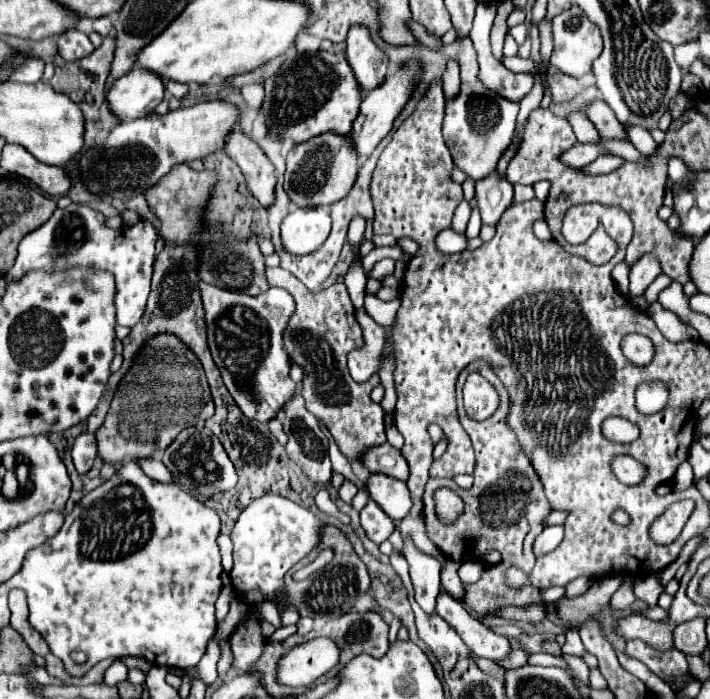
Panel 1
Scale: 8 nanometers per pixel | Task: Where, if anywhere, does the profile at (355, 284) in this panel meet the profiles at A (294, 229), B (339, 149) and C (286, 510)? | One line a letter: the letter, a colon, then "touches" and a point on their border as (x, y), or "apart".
A: apart
B: apart
C: apart

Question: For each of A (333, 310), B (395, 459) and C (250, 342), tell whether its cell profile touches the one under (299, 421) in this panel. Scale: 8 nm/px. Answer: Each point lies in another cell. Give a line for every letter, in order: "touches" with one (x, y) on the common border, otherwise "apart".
A: touches (311, 413)
B: apart
C: touches (287, 401)

